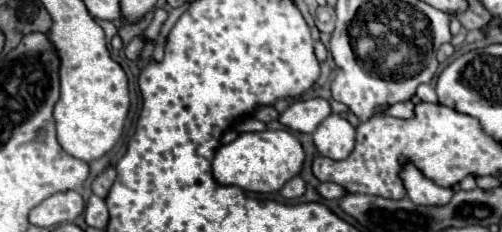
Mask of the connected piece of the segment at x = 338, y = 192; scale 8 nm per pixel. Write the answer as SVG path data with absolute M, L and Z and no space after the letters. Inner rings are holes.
M322 182L322 184L316 186L316 190L326 200L338 200L338 198L342 198L346 194L344 188L340 188L338 184L332 184L332 182Z

